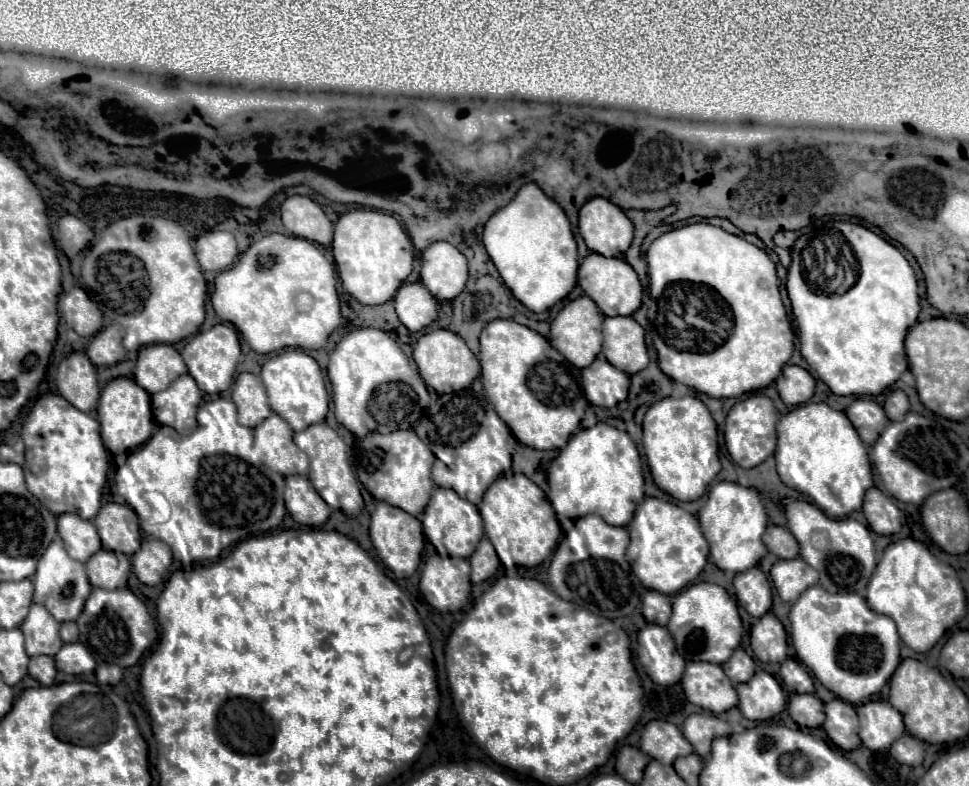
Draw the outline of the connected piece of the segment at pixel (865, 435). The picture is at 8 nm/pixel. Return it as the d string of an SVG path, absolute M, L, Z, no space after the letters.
M855 399L847 407L845 413L847 413L849 421L853 421L853 427L857 429L857 433L865 445L873 445L877 441L879 433L883 431L883 427L889 423L883 407L869 399Z

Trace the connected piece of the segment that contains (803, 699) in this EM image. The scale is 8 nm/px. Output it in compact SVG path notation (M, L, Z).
M791 695L789 699L789 715L799 727L821 727L825 721L823 701L817 695Z

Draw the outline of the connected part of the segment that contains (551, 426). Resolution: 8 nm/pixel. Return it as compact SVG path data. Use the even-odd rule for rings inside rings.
M493 319L487 323L481 331L479 343L479 353L475 356L481 366L480 378L485 393L517 441L541 451L563 449L589 405L577 379L569 375L565 357L561 357L543 335L513 319ZM537 363L541 363L541 401L527 387L527 375Z

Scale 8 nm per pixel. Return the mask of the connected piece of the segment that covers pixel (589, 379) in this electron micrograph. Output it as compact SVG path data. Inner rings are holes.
M599 355L589 367L583 369L583 389L591 405L615 407L627 399L629 375L621 373L603 355Z

